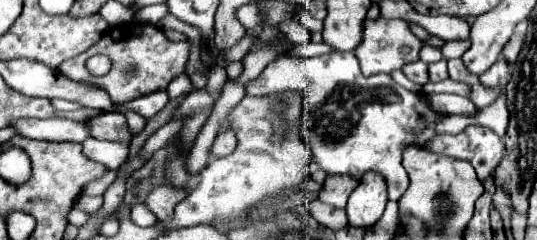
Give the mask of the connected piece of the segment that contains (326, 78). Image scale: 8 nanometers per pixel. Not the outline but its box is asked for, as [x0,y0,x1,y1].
[246,53,510,201]

